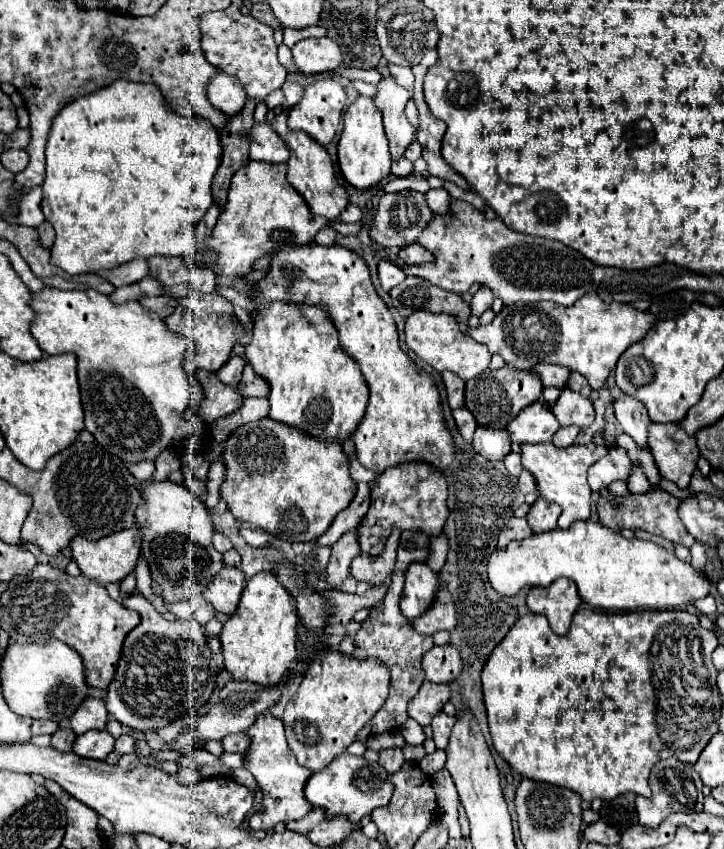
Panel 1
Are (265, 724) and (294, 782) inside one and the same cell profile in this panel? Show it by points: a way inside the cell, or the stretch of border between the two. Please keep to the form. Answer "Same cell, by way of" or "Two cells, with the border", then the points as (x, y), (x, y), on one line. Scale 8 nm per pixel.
Same cell, by way of (277, 754)

